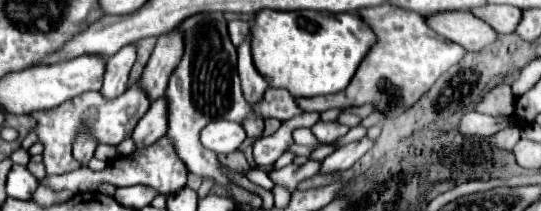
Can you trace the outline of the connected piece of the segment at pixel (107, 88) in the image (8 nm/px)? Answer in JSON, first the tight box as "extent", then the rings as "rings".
{"extent":[100,45,136,99],"rings":[[[126,45],[116,55],[108,57],[104,85],[100,91],[104,97],[112,99],[112,97],[122,95],[128,89],[128,73],[134,61],[136,61],[136,49],[132,45]]]}

